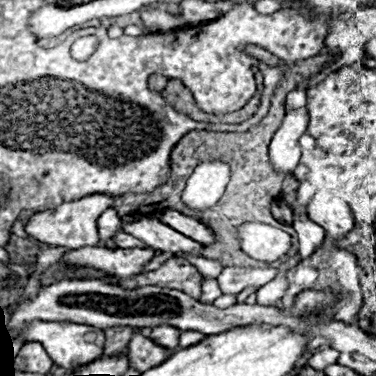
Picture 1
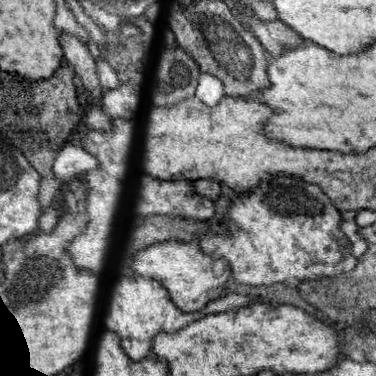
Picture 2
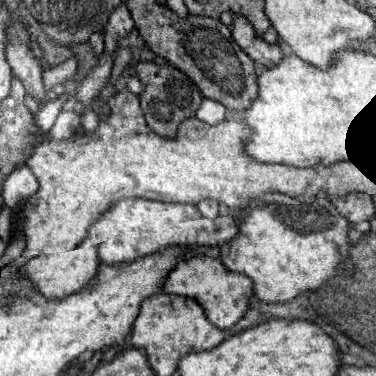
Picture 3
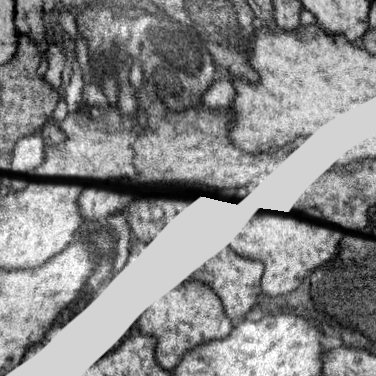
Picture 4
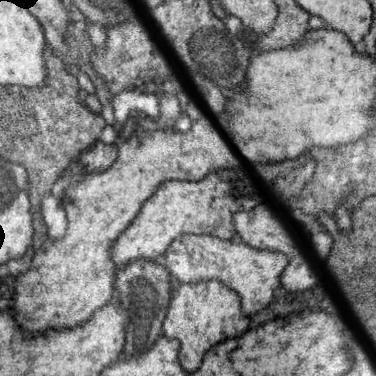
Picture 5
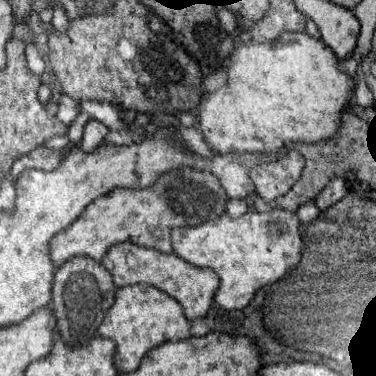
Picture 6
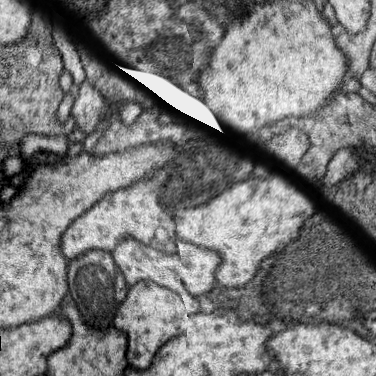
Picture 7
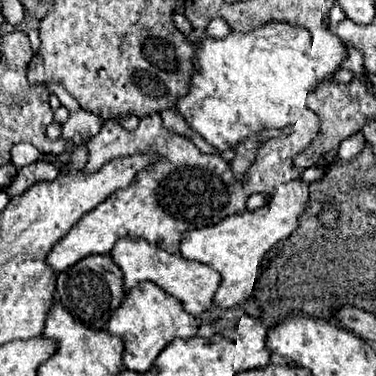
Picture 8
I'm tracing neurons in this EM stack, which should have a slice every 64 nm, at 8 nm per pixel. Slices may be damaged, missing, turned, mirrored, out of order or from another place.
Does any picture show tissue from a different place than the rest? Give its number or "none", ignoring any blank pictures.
1

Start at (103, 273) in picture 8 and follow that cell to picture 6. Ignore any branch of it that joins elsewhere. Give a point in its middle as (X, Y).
(83, 289)

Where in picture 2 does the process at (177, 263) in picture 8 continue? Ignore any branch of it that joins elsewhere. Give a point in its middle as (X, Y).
(195, 279)

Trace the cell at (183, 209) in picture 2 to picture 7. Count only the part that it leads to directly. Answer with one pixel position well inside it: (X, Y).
(198, 163)

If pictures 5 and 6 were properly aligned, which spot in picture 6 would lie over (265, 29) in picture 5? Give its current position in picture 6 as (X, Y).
(261, 26)

